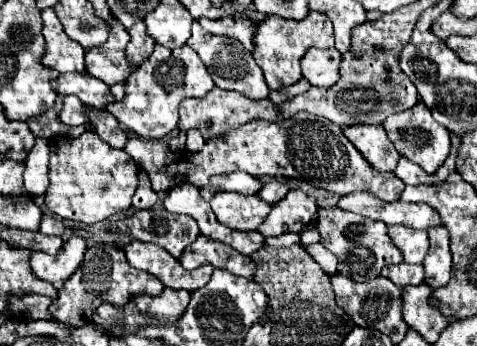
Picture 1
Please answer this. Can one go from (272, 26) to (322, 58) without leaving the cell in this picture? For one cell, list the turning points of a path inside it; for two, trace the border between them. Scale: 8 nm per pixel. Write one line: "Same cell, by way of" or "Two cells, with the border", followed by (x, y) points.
Two cells, with the border (303, 78), (301, 69), (301, 59), (303, 59), (303, 57), (307, 54), (307, 51), (309, 49), (312, 49), (313, 47), (319, 49), (334, 48)

